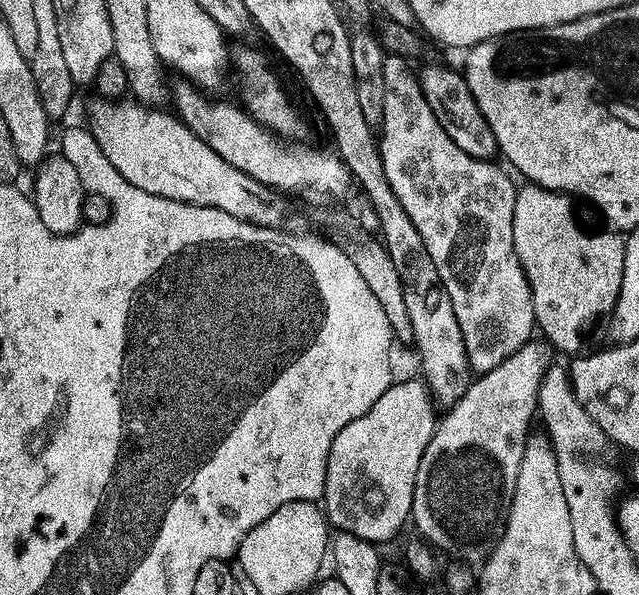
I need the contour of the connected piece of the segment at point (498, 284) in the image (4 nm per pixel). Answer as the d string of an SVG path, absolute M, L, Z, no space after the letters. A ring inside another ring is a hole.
M386 56L383 67L383 123L379 130L379 148L381 150L381 162L383 171L387 175L387 183L391 183L391 191L395 191L395 199L403 203L403 211L411 215L411 223L415 223L415 231L419 231L423 239L423 247L427 247L427 255L431 255L431 263L435 263L435 271L439 271L439 279L443 279L443 287L447 295L451 295L451 303L455 307L455 319L459 319L459 327L463 331L463 339L469 356L469 367L474 374L480 375L499 367L503 359L515 355L525 346L535 333L535 311L533 310L533 296L527 275L521 266L519 255L515 251L515 235L513 224L515 223L515 199L517 198L518 186L500 169L493 165L492 160L481 161L477 157L467 155L463 147L455 147L455 142L443 127L439 127L439 119L431 115L431 107L427 107L427 99L421 90L421 83L416 72L409 70L410 62L403 57Z

